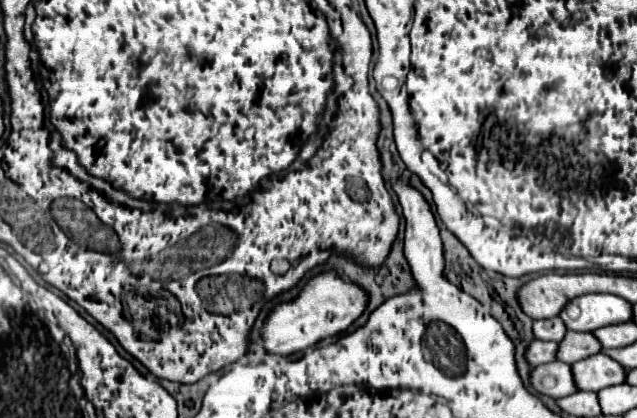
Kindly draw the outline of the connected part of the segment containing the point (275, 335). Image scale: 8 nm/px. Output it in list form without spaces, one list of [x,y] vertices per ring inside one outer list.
[[[334,271],[322,273],[310,279],[294,301],[276,305],[274,311],[266,317],[262,327],[264,347],[272,355],[290,355],[294,351],[302,351],[322,339],[346,331],[362,315],[366,303],[368,297],[362,287],[350,283],[346,277],[340,277]]]

